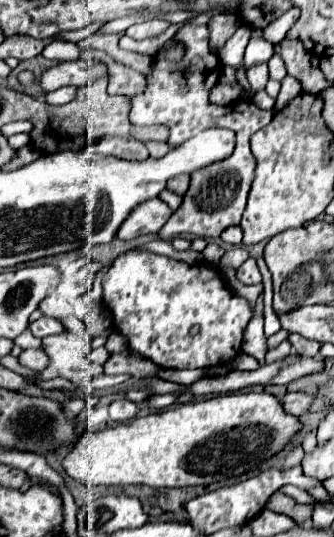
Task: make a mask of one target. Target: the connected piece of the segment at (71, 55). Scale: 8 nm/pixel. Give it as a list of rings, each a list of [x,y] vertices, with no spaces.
[[[52,41],[50,45],[44,47],[42,57],[46,59],[54,59],[54,61],[74,61],[78,59],[82,53],[82,49],[76,43],[68,43],[68,41]]]

